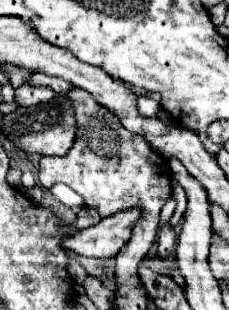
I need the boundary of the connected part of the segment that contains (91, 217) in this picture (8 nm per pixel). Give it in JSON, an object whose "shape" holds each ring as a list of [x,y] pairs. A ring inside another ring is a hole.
{"shape":[[[83,207],[81,211],[79,211],[79,215],[77,215],[77,227],[79,229],[87,229],[87,227],[91,227],[91,225],[97,225],[99,223],[99,213],[95,211],[95,209],[91,209],[91,207]]]}

